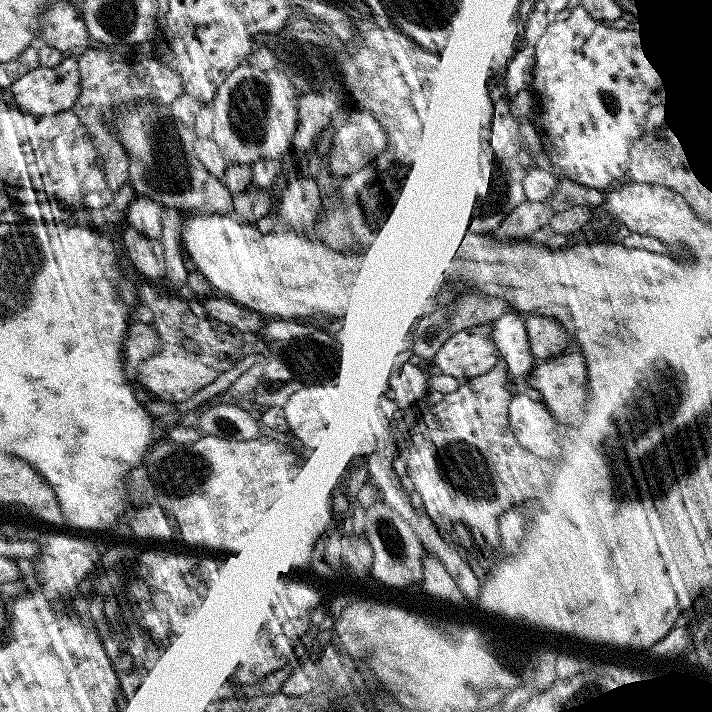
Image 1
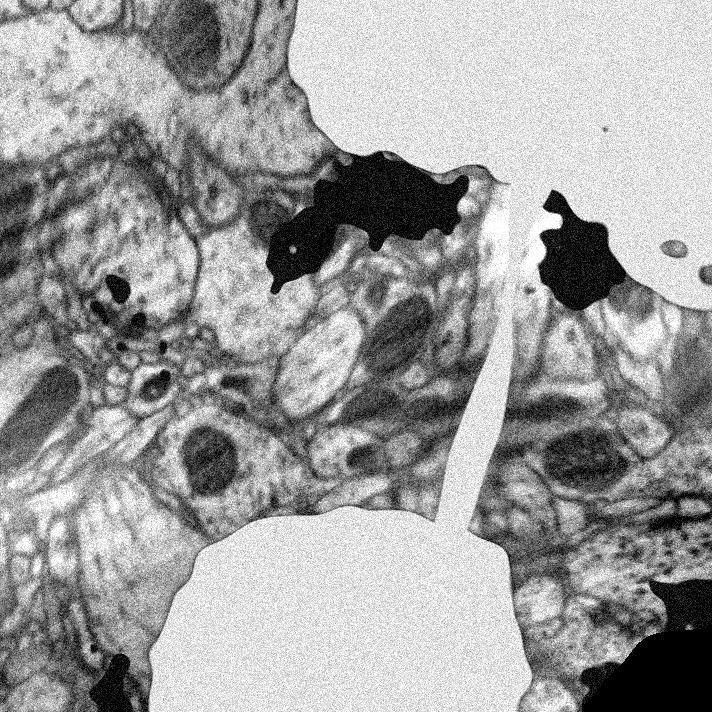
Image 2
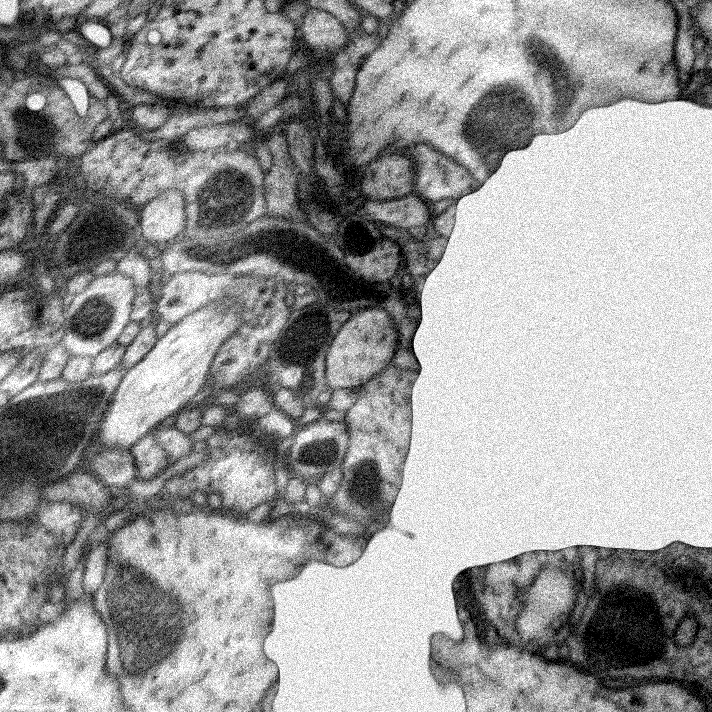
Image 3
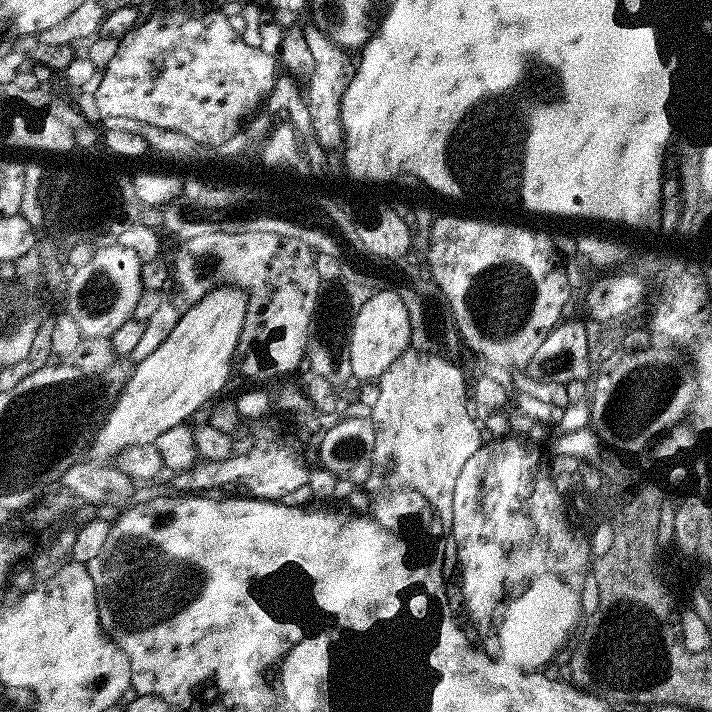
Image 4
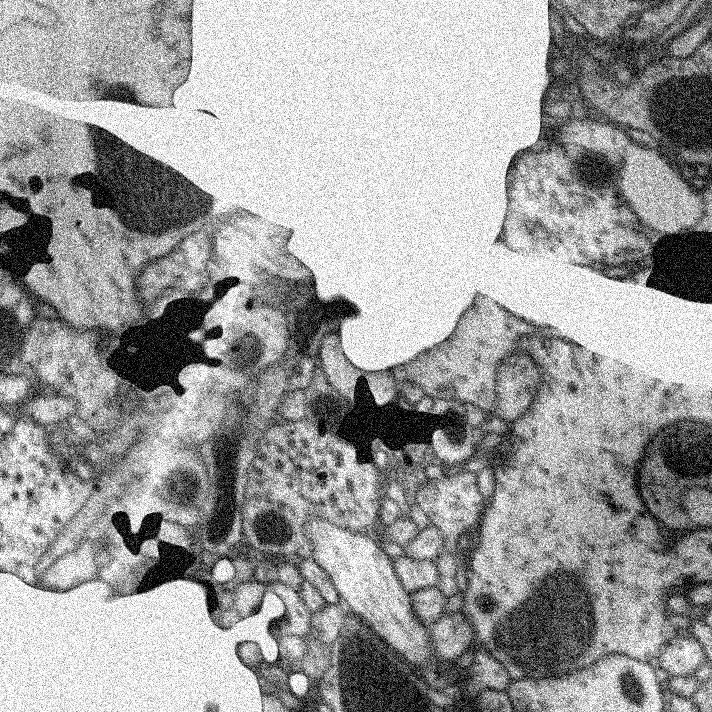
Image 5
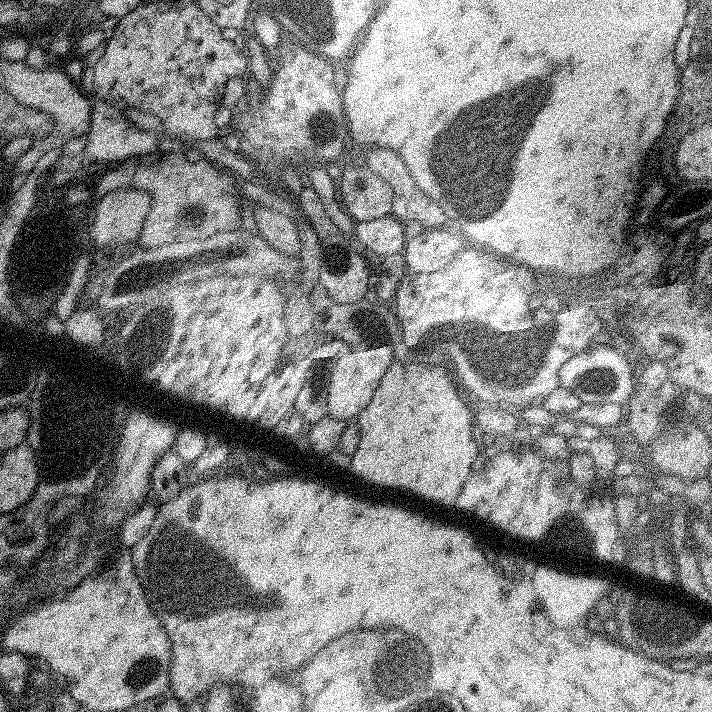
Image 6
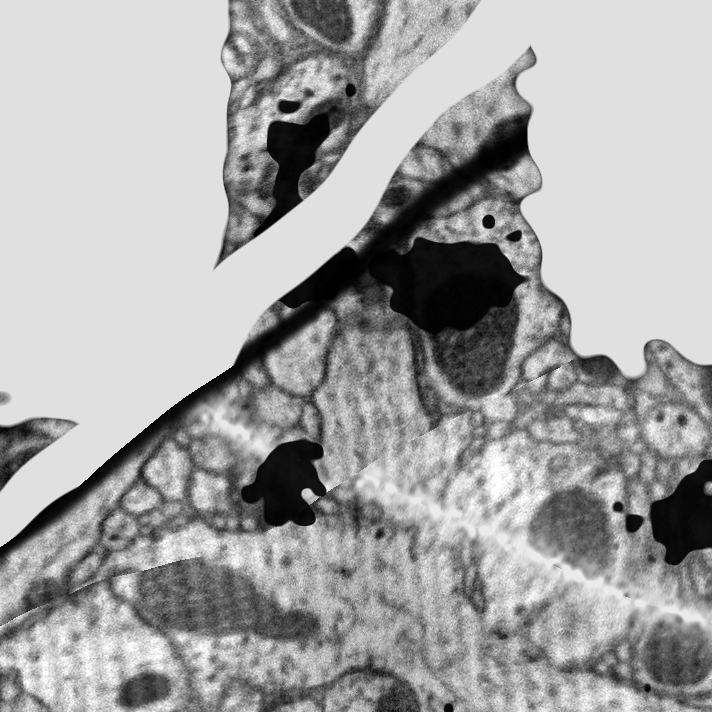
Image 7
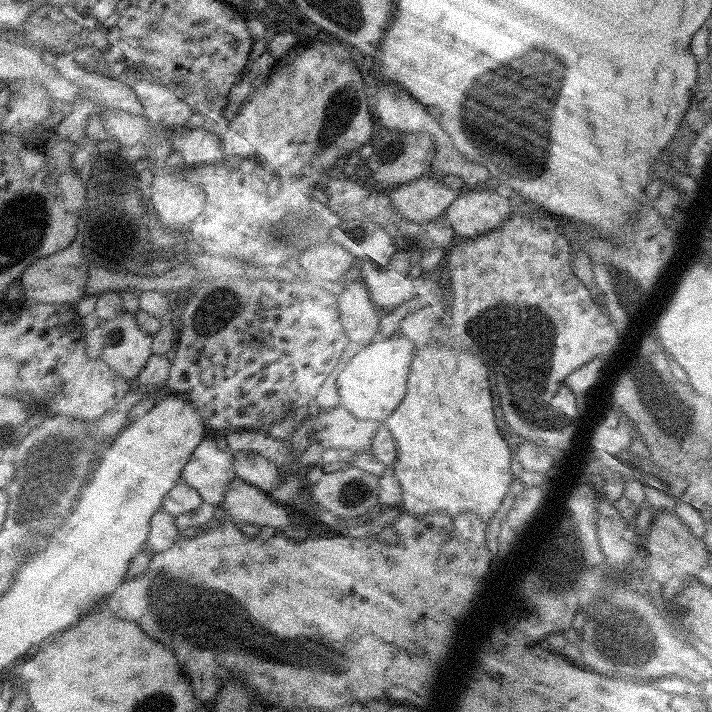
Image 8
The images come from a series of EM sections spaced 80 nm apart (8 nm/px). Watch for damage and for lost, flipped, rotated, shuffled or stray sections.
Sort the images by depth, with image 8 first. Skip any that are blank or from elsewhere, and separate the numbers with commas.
8, 7, 6, 5, 4, 3, 2, 1

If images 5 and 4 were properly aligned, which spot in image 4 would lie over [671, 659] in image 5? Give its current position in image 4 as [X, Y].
[139, 711]

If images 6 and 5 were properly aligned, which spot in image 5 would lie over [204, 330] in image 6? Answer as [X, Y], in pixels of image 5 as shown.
[281, 485]

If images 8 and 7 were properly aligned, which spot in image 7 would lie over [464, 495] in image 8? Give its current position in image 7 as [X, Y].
[420, 457]

